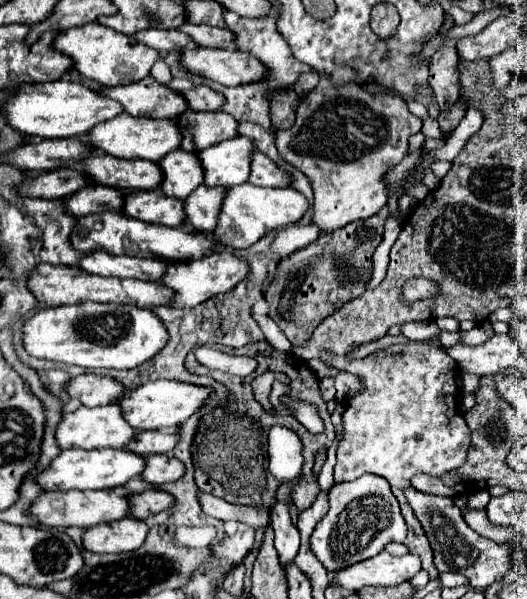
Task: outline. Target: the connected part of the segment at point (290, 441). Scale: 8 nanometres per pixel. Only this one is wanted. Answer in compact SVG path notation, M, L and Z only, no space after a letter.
M273 426L269 430L269 472L279 484L297 482L303 468L303 442L297 432L285 426Z

